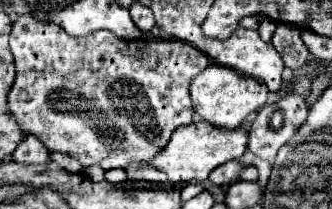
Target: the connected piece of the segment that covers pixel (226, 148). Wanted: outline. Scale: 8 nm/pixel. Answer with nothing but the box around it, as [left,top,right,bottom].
[152,121,248,183]

